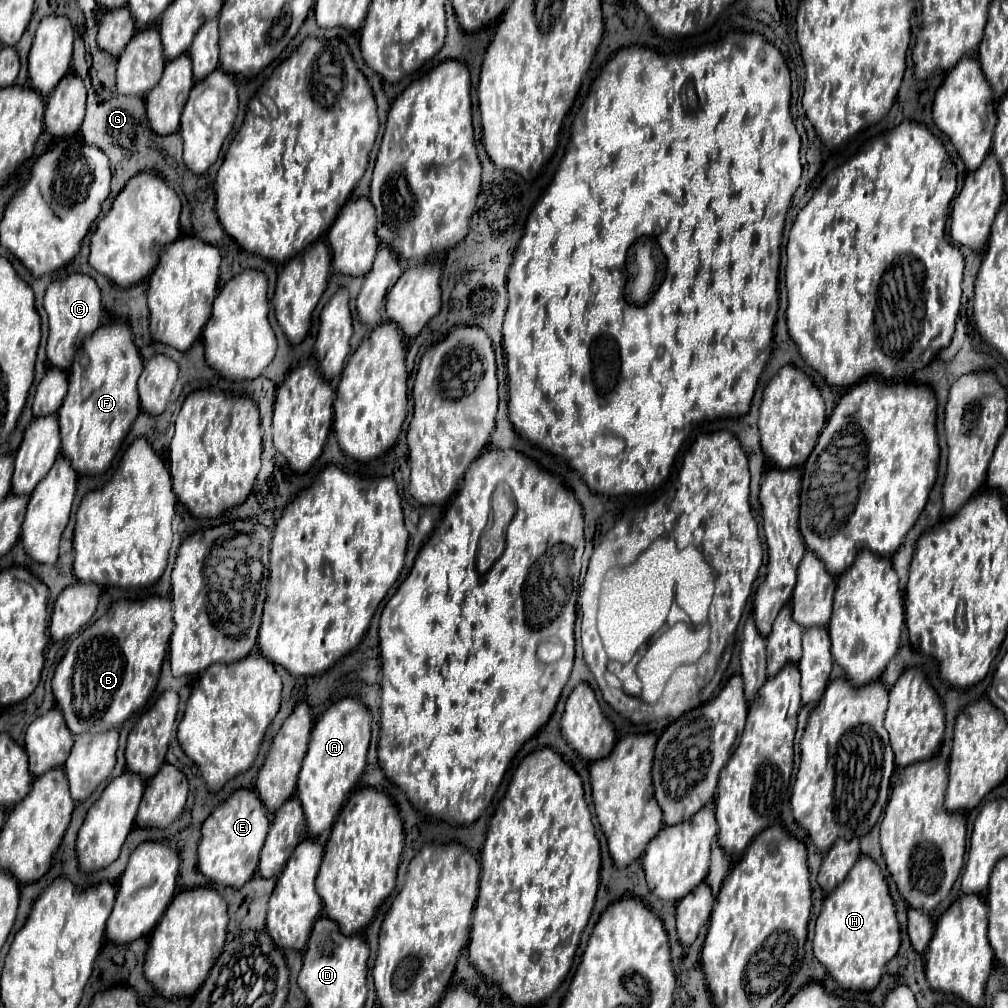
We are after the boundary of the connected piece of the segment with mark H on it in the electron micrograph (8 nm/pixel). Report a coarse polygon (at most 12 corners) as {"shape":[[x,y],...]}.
{"shape":[[861,856],[823,902],[815,958],[873,990],[901,944],[881,868]]}

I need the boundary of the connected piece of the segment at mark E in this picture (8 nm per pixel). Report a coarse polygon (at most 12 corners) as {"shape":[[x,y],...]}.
{"shape":[[237,788],[203,822],[201,874],[241,888],[269,818]]}

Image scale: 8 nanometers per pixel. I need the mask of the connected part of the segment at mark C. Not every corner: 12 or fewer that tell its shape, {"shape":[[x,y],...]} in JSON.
{"shape":[[87,274],[53,280],[47,360],[71,368],[101,322],[101,294]]}

